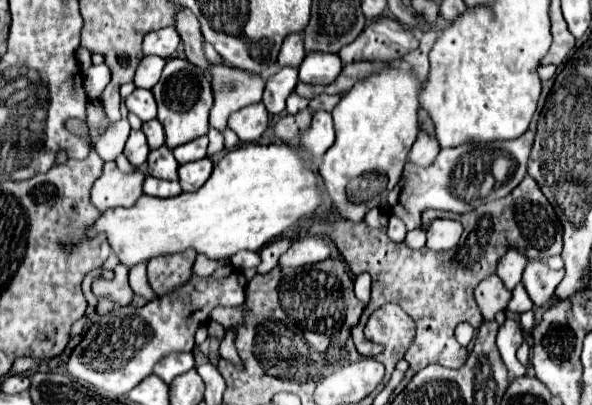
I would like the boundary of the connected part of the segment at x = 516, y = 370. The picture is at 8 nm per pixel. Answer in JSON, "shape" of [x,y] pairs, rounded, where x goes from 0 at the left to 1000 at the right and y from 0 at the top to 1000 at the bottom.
{"shape":[[[855,788],[841,812],[838,847],[845,862],[848,891],[861,916],[861,931],[882,931],[889,921],[885,901],[878,901],[878,891],[872,886],[872,862],[878,857],[882,842],[885,842],[885,827],[882,827],[878,802],[868,788]]]}

